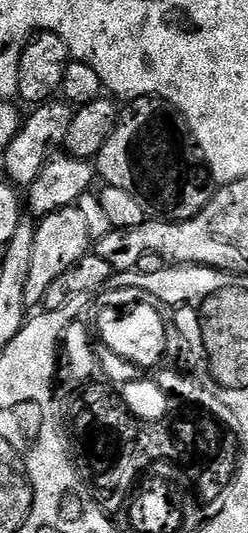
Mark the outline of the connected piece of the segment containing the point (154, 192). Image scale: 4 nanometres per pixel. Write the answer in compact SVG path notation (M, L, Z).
M150 95L132 99L122 108L109 141L97 156L97 175L106 186L131 193L148 216L165 223L180 223L201 213L217 190L185 117L166 99Z

